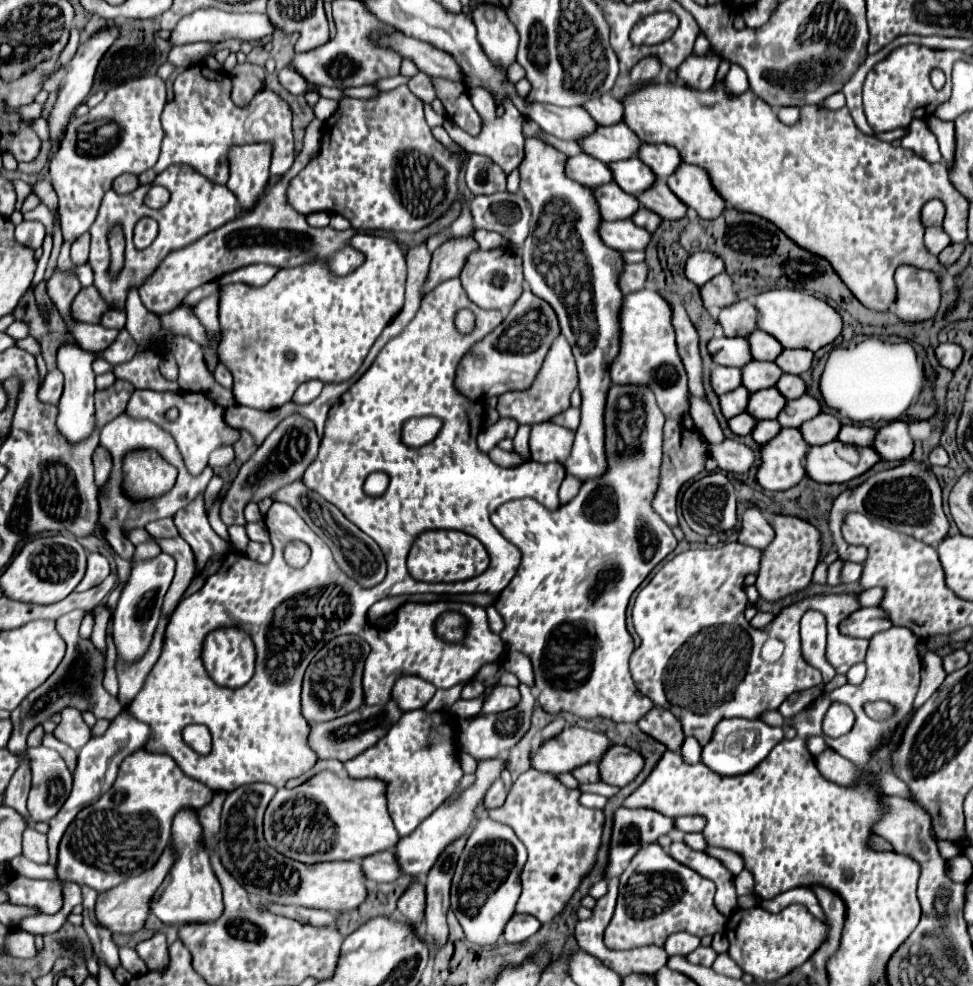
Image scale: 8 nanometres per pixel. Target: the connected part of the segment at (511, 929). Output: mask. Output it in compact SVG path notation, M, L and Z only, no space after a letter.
M514 914L506 928L504 928L504 940L510 942L510 944L518 944L518 942L524 942L528 940L532 934L536 934L540 930L540 922L534 918L534 916L528 916L528 914Z

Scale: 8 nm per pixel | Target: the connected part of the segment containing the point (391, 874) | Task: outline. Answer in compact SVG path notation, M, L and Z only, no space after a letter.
M392 850L366 856L362 860L362 872L366 880L374 880L374 882L394 882L402 874Z

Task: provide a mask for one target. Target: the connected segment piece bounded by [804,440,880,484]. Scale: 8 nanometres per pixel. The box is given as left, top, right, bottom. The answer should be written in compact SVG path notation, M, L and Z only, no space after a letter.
M838 440L822 446L810 446L806 452L806 474L816 482L848 482L860 474L864 474L872 464L880 460L880 456L872 448L856 448L858 450L858 464L850 464L842 460L836 452L840 446Z

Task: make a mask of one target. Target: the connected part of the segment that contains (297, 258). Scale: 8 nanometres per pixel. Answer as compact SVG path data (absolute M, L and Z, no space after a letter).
M320 120L310 122L310 126L306 128L302 152L296 156L292 168L268 190L268 194L258 202L258 206L252 212L240 214L238 218L234 218L228 224L220 226L218 230L206 234L204 238L188 244L186 248L170 252L162 260L162 264L156 268L156 272L152 272L152 276L148 276L148 280L144 280L144 284L140 284L140 288L138 288L142 304L150 312L154 312L158 316L166 314L172 308L176 308L190 290L194 290L206 282L212 282L226 272L232 272L232 270L238 270L238 268L244 268L250 264L258 264L258 262L286 268L286 266L300 266L304 262L320 258L320 260L330 260L330 268L338 276L344 276L344 274L356 270L364 262L364 256L358 250L354 250L352 246L348 246L350 238L356 234L354 228L344 230L344 232L338 232L332 228L312 228L312 226L308 226L306 218L300 216L288 204L288 198L286 198L290 180L310 162L312 154L316 154L320 150L320 128L322 128Z

